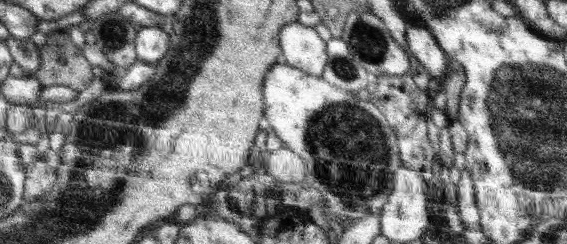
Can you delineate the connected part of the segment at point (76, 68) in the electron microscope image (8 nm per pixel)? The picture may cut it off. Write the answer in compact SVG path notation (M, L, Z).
M64 30L59 31L59 33L60 35L57 39L51 38L47 34L47 42L41 49L38 49L40 52L40 65L34 76L37 77L43 88L46 86L65 85L79 93L93 82L97 70L88 63L82 50L74 45Z

